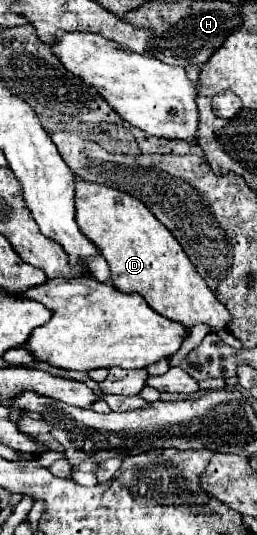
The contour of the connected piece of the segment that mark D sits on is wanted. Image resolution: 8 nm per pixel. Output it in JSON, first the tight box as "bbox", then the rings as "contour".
{"bbox":[76,181,232,333],"contour":[[[78,181],[76,223],[108,261],[110,279],[118,291],[142,295],[156,313],[184,325],[188,331],[194,325],[204,323],[210,327],[210,333],[218,333],[232,321],[232,315],[208,289],[184,249],[180,249],[180,243],[150,213],[150,209],[132,195],[112,187]]]}

